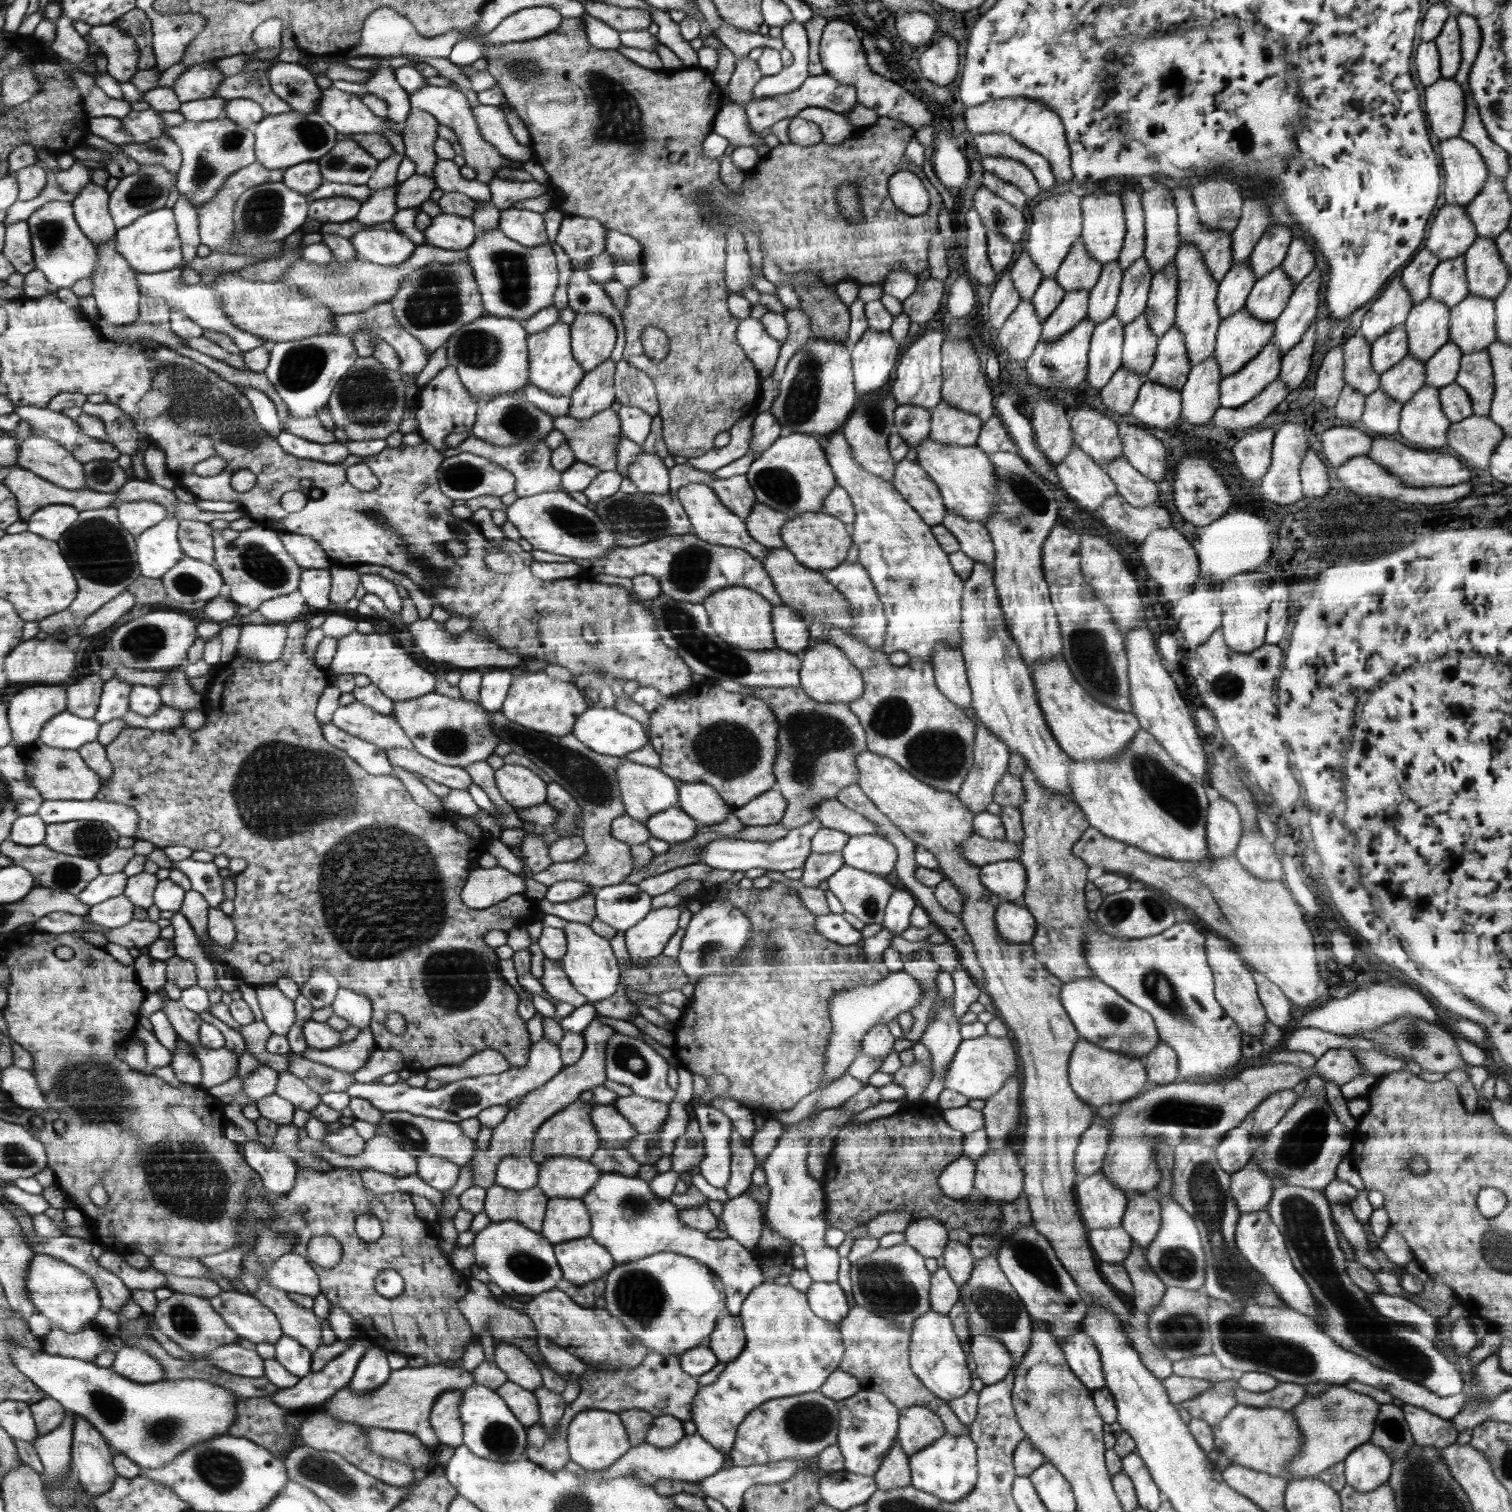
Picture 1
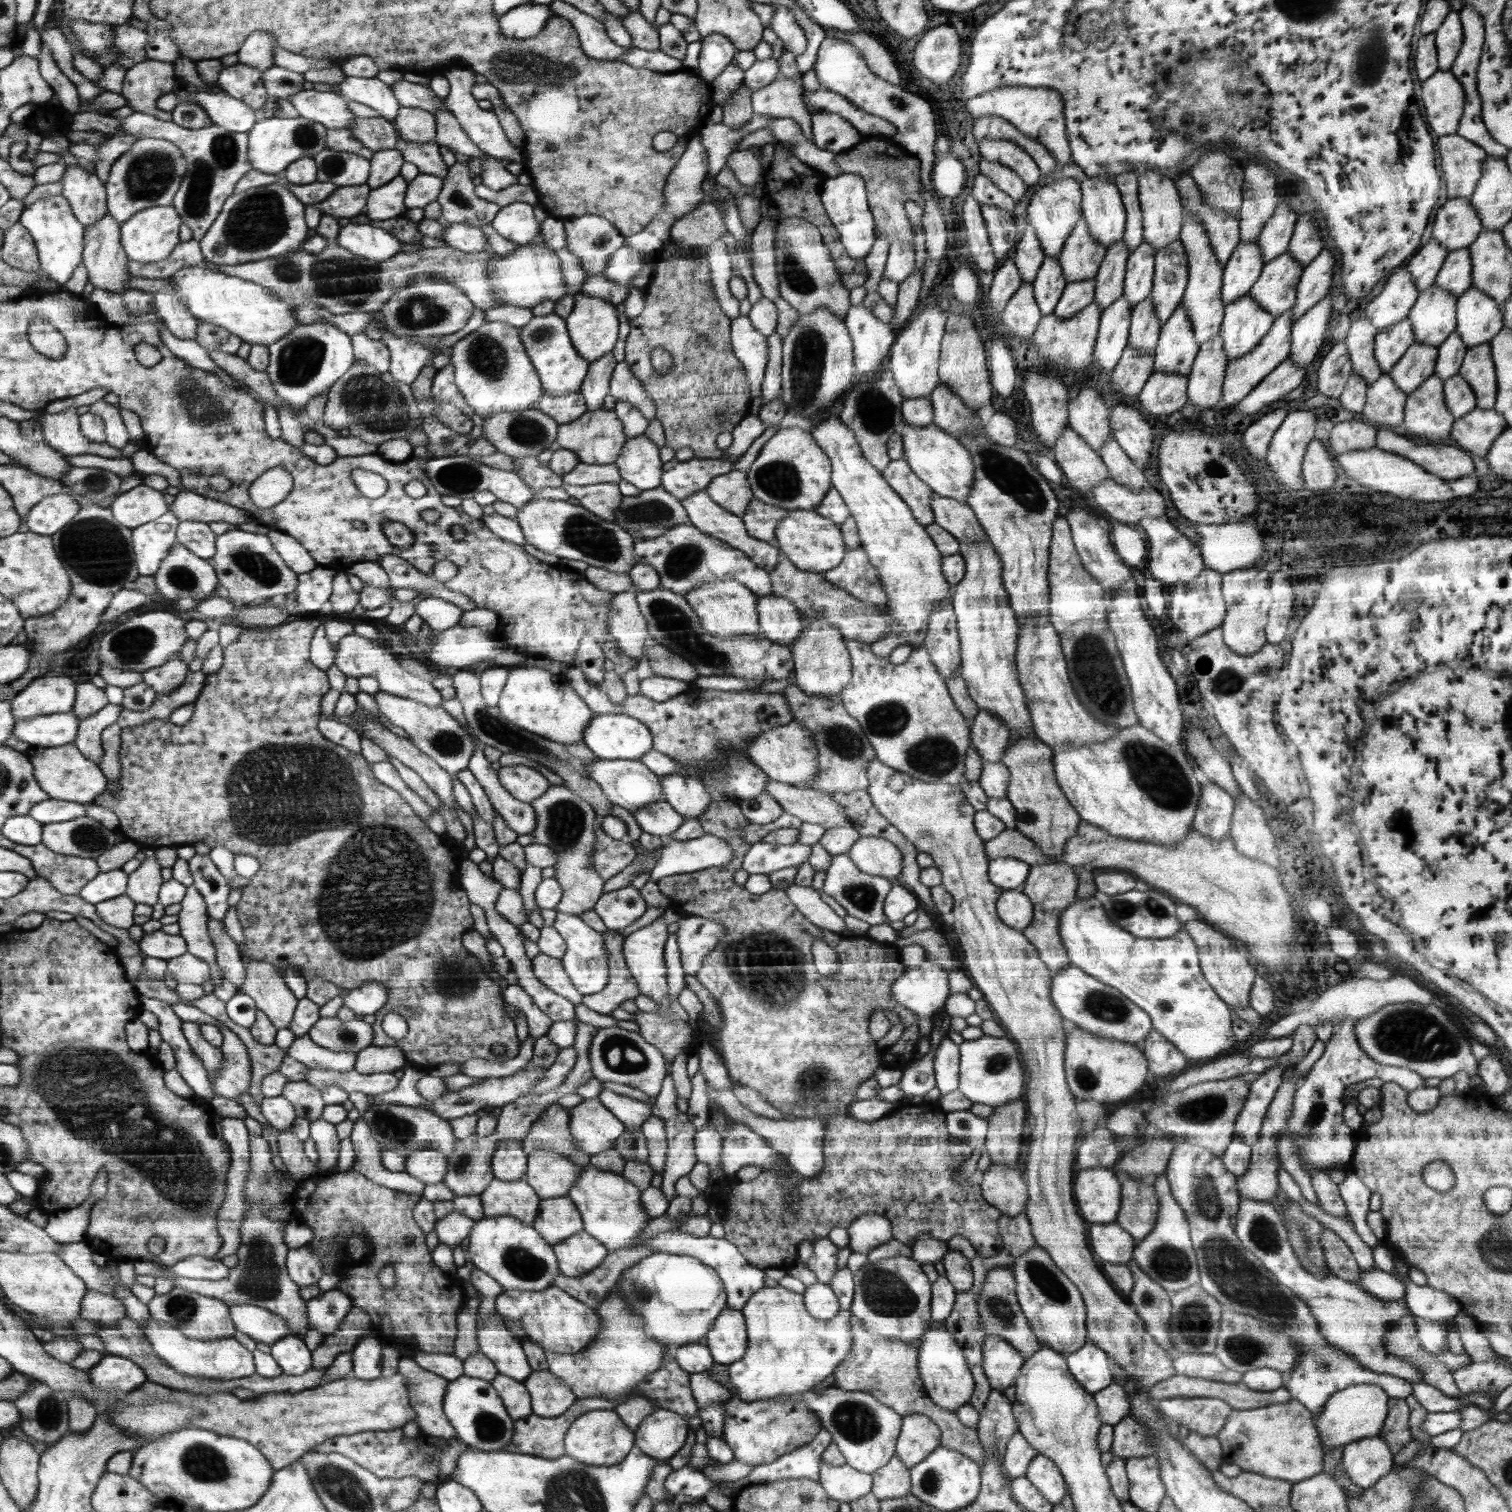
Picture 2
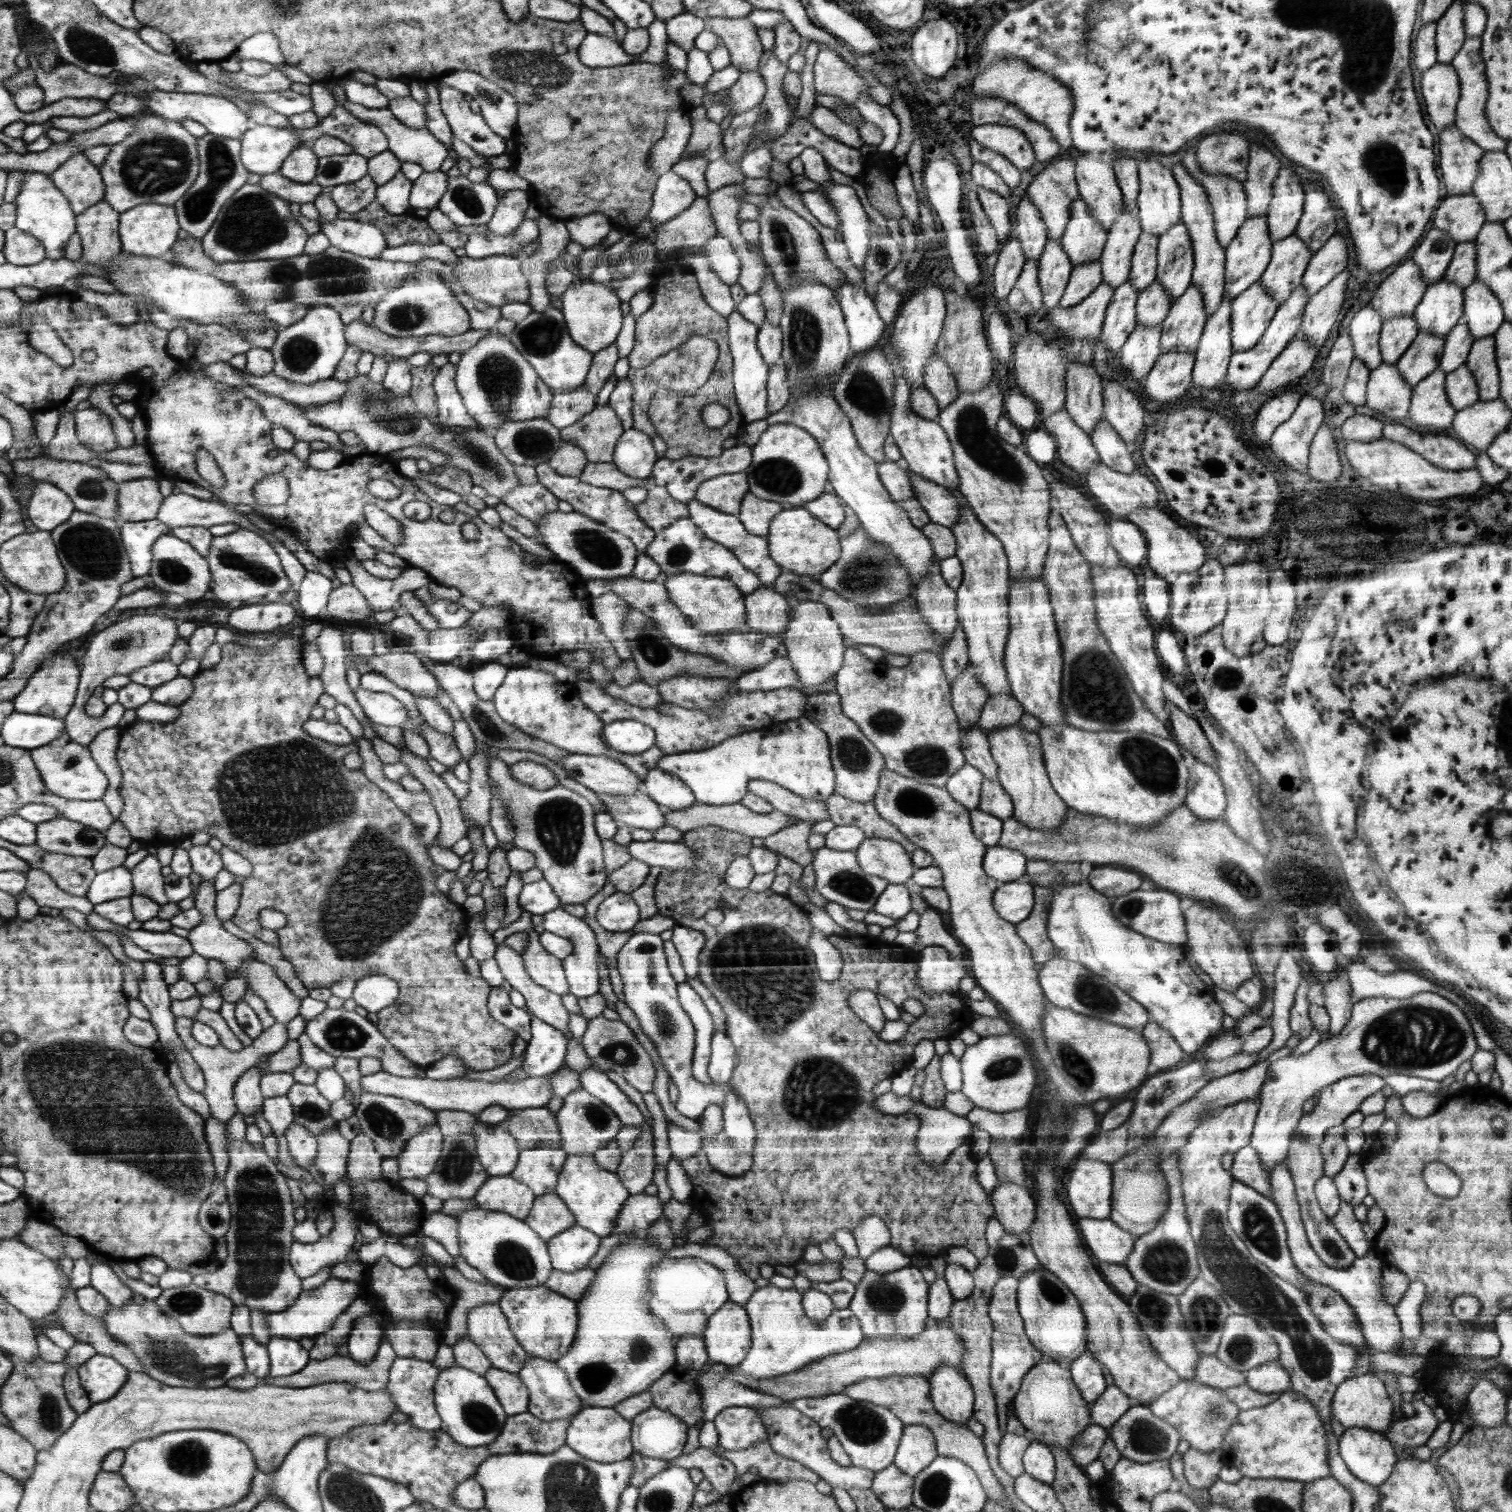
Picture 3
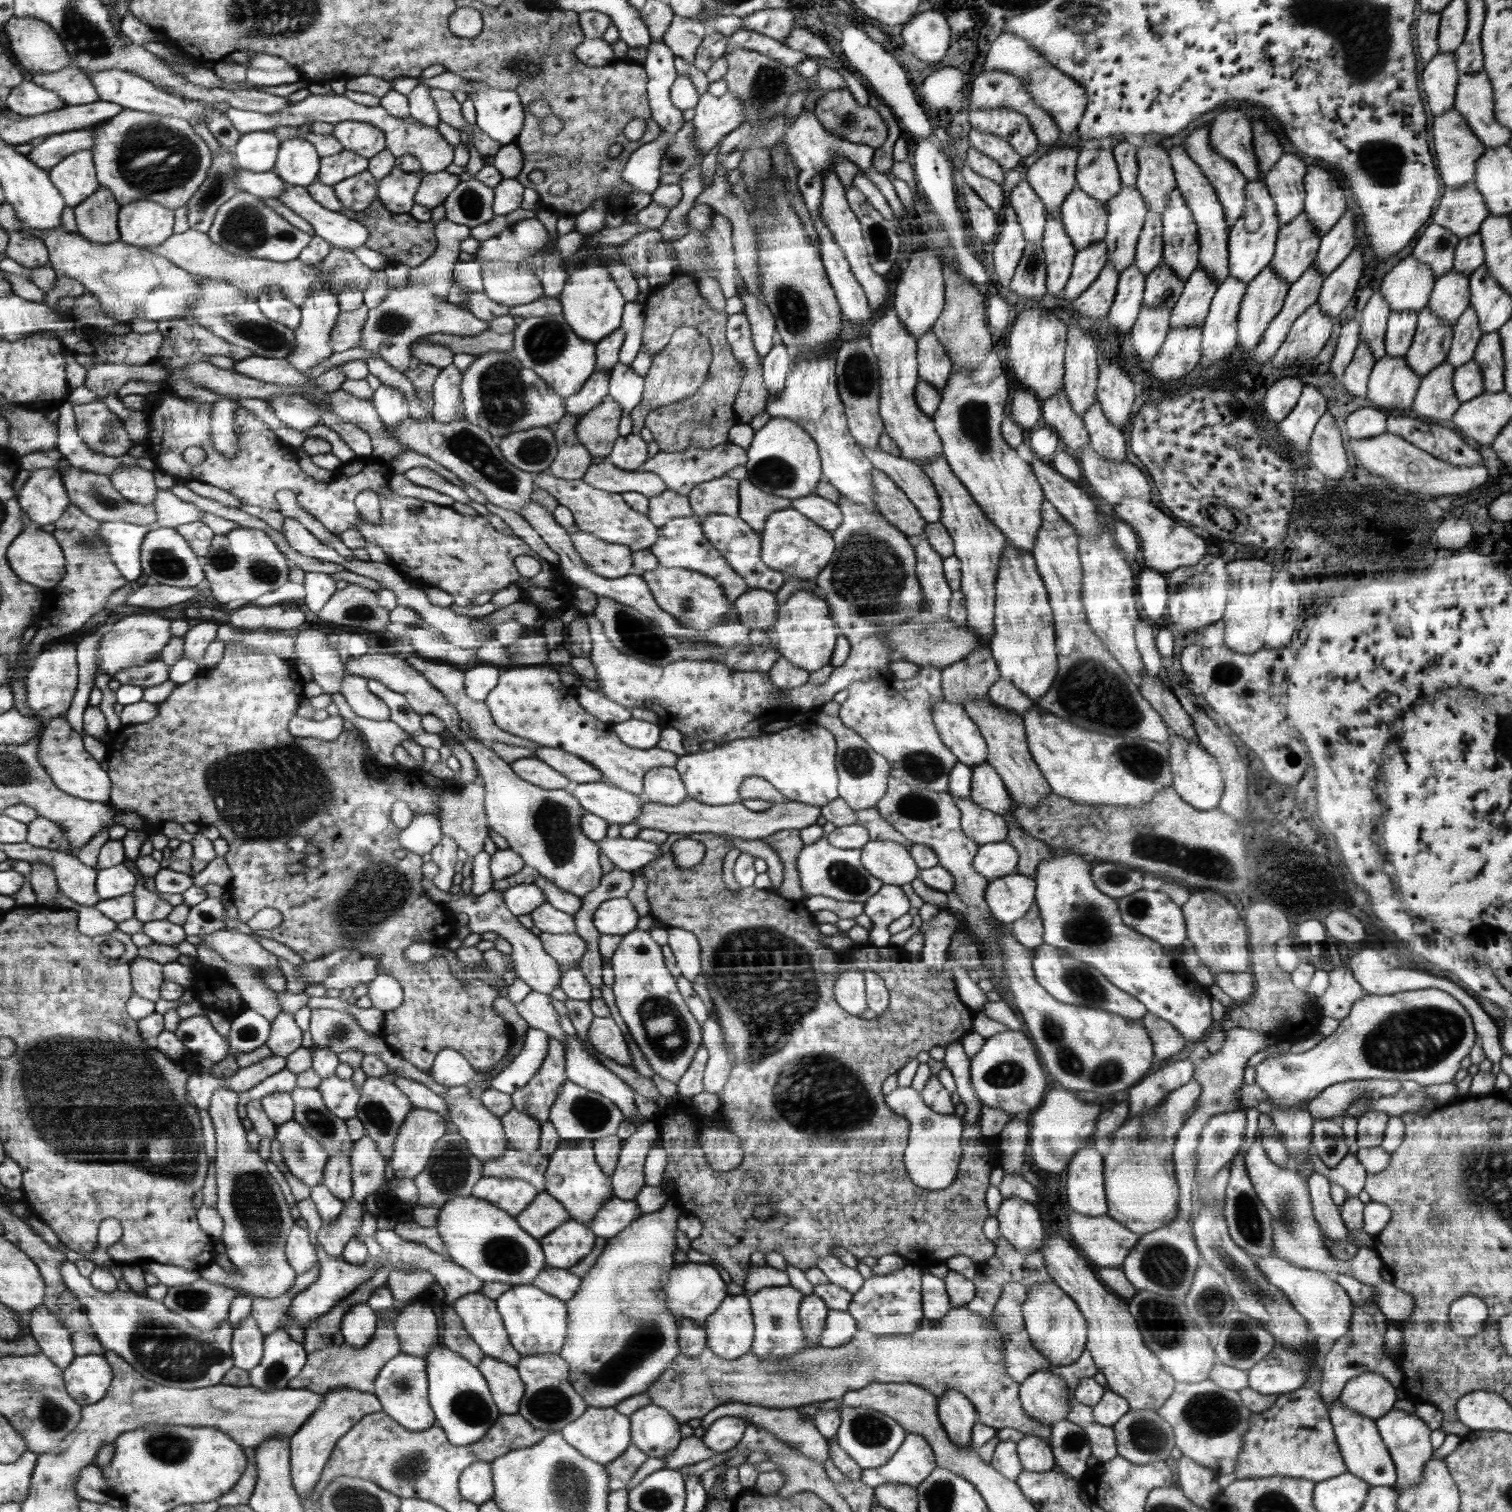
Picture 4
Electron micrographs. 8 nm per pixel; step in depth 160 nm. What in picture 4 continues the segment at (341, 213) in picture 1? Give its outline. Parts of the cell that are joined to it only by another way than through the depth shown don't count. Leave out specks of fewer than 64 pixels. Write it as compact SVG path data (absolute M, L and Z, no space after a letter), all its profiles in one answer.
M365 171L362 175L351 176L342 183L333 184L342 207L354 212L364 210L377 198L379 181Z

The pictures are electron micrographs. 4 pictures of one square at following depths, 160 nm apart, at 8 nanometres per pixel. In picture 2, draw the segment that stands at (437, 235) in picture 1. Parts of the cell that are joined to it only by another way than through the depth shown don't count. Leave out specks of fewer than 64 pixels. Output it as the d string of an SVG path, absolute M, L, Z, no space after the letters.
M461 222L450 223L443 232L444 245L462 252L484 251L490 241L481 227Z

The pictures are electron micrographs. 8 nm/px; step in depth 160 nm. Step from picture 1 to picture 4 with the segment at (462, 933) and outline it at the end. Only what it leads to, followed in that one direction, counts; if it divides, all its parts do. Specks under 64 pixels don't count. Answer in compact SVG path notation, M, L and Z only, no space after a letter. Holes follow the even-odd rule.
M232 643L225 644L225 651L222 660L212 668L201 668L200 673L192 680L181 685L176 685L170 696L159 704L158 714L145 723L124 725L111 732L110 742L106 746L109 749L108 760L105 761L105 769L111 777L111 798L109 802L116 807L125 811L134 811L146 824L158 826L158 822L164 820L173 820L174 822L194 823L201 827L212 825L218 829L219 836L225 838L228 842L229 850L224 855L224 861L232 871L232 882L228 884L226 889L234 901L237 910L237 920L242 923L251 920L260 910L264 908L274 908L284 917L284 922L280 923L276 928L273 928L269 933L272 940L284 944L291 948L296 954L303 958L303 962L309 963L335 950L342 949L346 956L361 956L370 955L377 958L378 973L394 976L398 980L403 989L403 1003L396 1009L387 1011L384 1015L383 1026L380 1029L380 1037L386 1044L390 1046L392 1051L400 1055L402 1058L410 1061L412 1066L420 1070L428 1071L436 1055L443 1048L453 1048L466 1058L466 1060L475 1068L482 1069L484 1072L492 1069L500 1060L503 1060L510 1049L512 1042L512 1027L507 1023L496 1011L494 1001L498 998L498 992L494 987L482 981L471 980L470 983L460 983L454 976L450 976L448 970L448 962L443 956L435 956L428 962L412 962L403 957L403 950L414 943L429 943L443 947L444 942L448 940L446 936L452 936L452 932L458 928L456 924L456 914L452 910L447 909L444 904L437 904L426 897L426 892L423 892L422 885L422 858L414 852L406 851L405 858L399 860L394 856L395 850L404 850L400 845L399 836L403 832L402 829L394 826L391 821L391 810L396 801L406 801L407 805L414 815L416 814L436 814L439 817L438 800L435 797L435 792L425 784L418 782L418 769L412 767L409 771L401 771L394 767L381 767L379 777L370 776L367 771L367 758L369 758L369 746L362 735L357 735L354 731L345 729L340 733L340 736L334 740L311 740L300 736L294 736L290 729L290 720L296 714L298 702L306 698L304 694L304 685L306 680L300 674L298 659L286 660L284 656L277 656L276 652L260 652L248 647L248 644ZM295 836L302 836L306 840L306 848L304 852L291 852L288 849L288 842ZM308 854L318 854L320 856L320 866L316 866L316 870L308 870L304 868L304 863Z

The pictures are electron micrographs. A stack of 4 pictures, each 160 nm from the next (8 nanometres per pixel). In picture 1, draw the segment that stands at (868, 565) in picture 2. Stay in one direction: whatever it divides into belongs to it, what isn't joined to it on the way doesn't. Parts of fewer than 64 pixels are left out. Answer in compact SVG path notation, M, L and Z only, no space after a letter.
M858 561L840 563L838 567L824 570L822 573L828 581L831 581L843 593L846 600L851 604L851 615L855 622L850 634L856 640L866 643L871 649L881 651L881 648L884 647L888 620L883 608L883 601L879 599L878 590L864 565L861 565Z

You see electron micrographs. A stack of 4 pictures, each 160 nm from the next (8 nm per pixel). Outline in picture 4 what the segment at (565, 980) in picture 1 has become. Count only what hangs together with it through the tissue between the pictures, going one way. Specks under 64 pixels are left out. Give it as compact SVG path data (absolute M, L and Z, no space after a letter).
M487 891L482 896L472 894L467 897L450 902L447 909L452 910L454 914L462 913L470 917L467 927L472 933L483 934L484 932L496 932L500 937L505 938L512 945L512 957L516 978L523 980L532 991L550 994L556 986L560 986L563 978L563 970L560 969L558 961L543 947L543 941L539 939L528 928L524 927L518 921L518 918L508 911L504 901L504 891Z

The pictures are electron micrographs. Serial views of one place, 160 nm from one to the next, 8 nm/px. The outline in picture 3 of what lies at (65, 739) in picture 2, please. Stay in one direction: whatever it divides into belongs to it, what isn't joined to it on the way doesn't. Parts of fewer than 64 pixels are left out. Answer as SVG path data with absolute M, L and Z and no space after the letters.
M14 711L4 723L2 736L5 747L37 749L54 743L66 730L66 719Z

